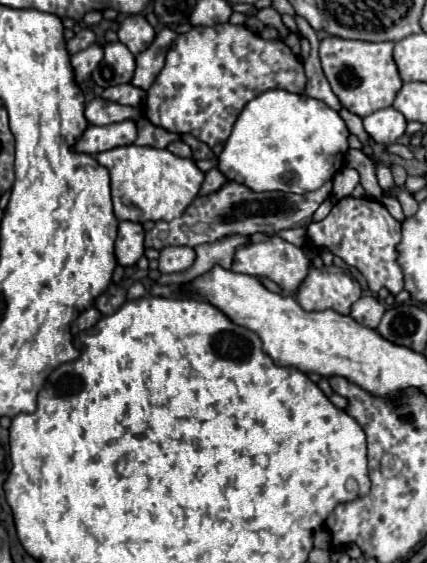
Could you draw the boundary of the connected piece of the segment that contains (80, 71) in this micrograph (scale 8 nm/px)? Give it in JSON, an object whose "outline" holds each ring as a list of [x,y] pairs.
{"outline":[[[91,44],[89,48],[85,48],[83,52],[77,52],[71,56],[71,64],[75,70],[75,78],[77,82],[83,82],[95,68],[97,64],[103,60],[103,46],[101,44]]]}

